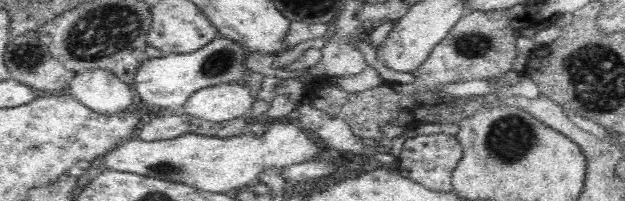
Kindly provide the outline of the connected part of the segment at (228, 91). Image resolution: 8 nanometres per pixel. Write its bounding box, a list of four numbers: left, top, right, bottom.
[185,83,253,122]

